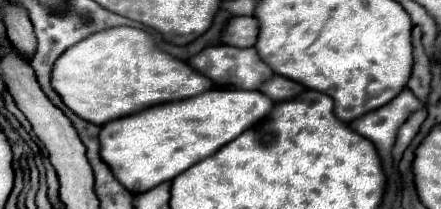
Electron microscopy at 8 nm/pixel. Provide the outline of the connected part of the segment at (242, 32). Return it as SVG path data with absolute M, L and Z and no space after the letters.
M232 17L226 23L220 41L224 45L248 47L256 43L256 37L258 37L258 21L254 17Z

